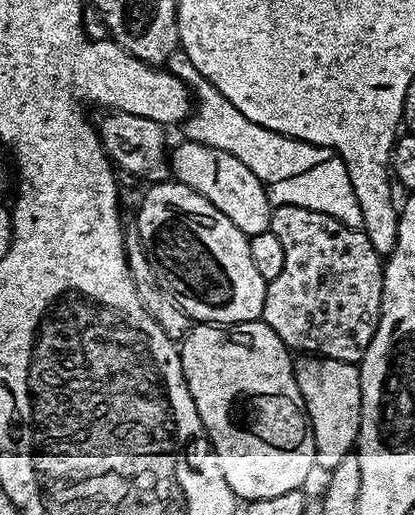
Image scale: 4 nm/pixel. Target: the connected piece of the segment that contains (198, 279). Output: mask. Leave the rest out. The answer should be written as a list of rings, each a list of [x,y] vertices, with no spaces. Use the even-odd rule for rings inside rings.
[[[157,182],[150,188],[153,189],[142,198],[141,209],[138,210],[137,217],[135,217],[139,238],[153,267],[153,276],[173,295],[175,302],[189,316],[190,321],[224,326],[227,324],[242,324],[248,320],[261,320],[267,282],[263,278],[259,278],[259,270],[255,270],[255,262],[251,262],[249,237],[243,234],[243,230],[239,230],[239,226],[235,226],[235,222],[231,222],[231,218],[227,218],[227,214],[219,214],[219,210],[215,210],[215,206],[211,206],[211,202],[207,202],[205,196],[201,196],[195,190],[191,190],[186,184]]]

